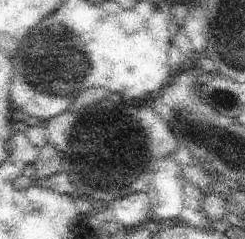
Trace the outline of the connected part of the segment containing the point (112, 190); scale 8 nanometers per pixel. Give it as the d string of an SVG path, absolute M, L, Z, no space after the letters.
M104 98L92 107L82 112L67 110L59 116L48 120L39 120L37 117L22 115L27 127L42 126L45 129L48 141L61 153L61 171L69 175L75 185L74 195L84 196L91 201L102 201L110 204L118 198L126 197L130 193L142 192L147 194L151 190L153 173L158 170L157 161L176 155L177 137L161 115L152 109L151 105L132 105L132 103L114 102Z

